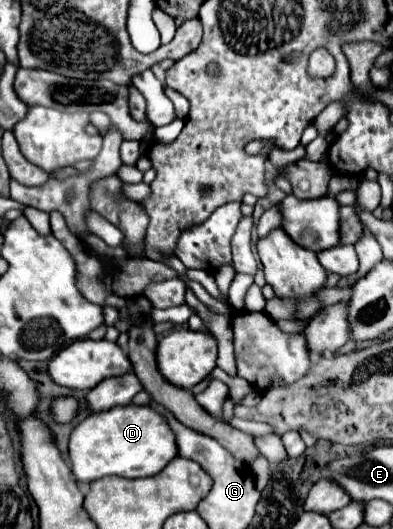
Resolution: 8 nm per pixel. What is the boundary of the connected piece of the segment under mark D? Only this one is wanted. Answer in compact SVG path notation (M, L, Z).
M134 403L88 415L74 427L68 451L72 475L82 483L90 483L106 475L118 475L126 479L150 477L160 473L178 453L174 433L170 431L166 419L154 409Z

